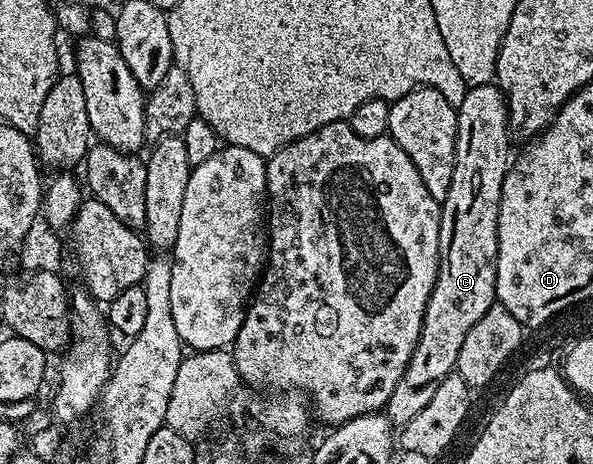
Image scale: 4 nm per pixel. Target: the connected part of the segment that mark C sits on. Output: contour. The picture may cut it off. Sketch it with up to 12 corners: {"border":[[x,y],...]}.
{"border":[[497,85],[456,108],[438,275],[384,411],[401,428],[455,373],[496,301],[510,117]]}

